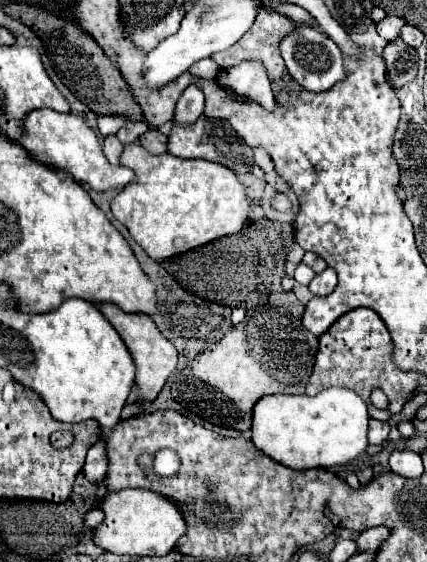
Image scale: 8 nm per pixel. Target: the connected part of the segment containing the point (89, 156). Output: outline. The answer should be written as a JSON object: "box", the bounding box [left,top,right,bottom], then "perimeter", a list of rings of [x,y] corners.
{"box":[22,108,136,192],"perimeter":[[[50,108],[32,110],[26,118],[26,134],[22,136],[22,146],[34,156],[34,160],[48,164],[54,170],[62,170],[80,184],[88,184],[96,192],[120,190],[136,180],[136,174],[126,166],[112,166],[98,142],[96,132],[74,114],[60,114]]]}

